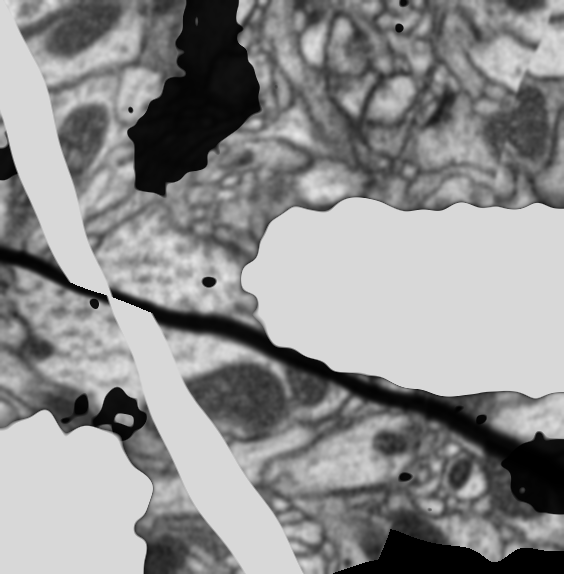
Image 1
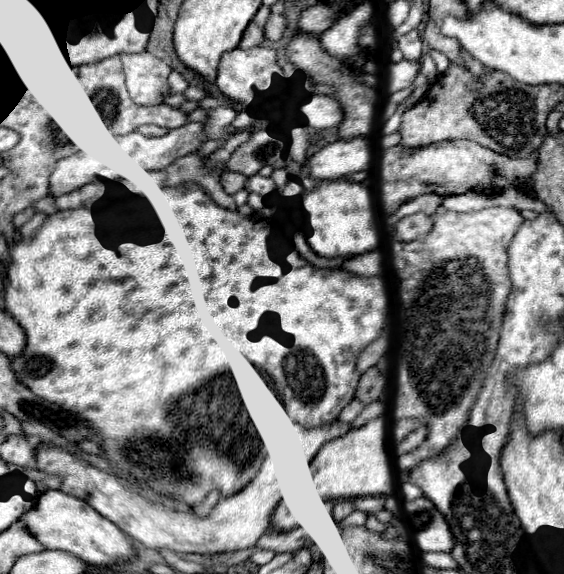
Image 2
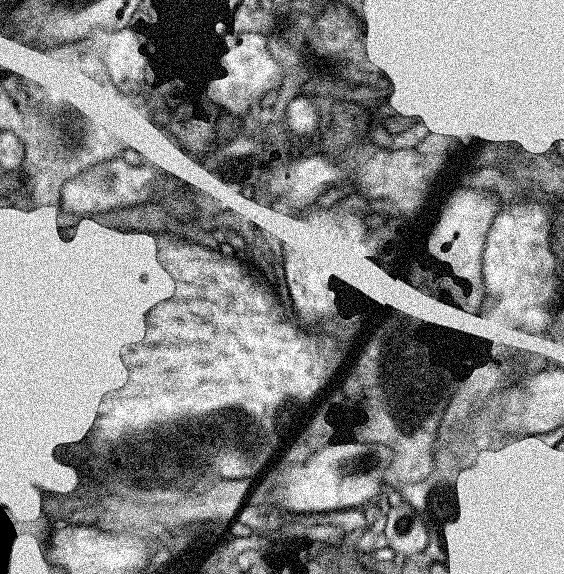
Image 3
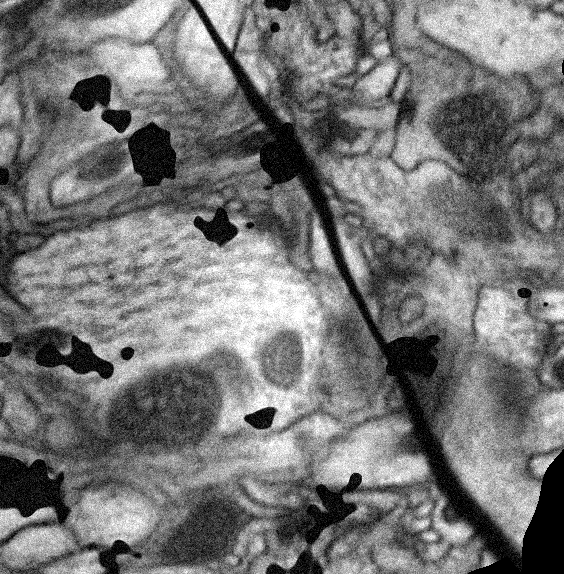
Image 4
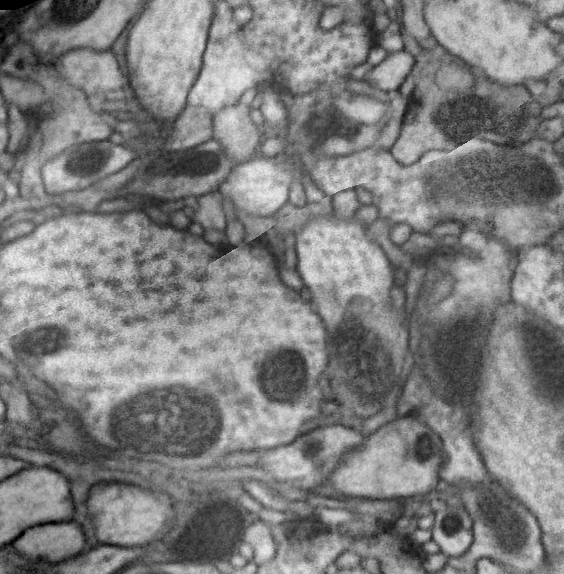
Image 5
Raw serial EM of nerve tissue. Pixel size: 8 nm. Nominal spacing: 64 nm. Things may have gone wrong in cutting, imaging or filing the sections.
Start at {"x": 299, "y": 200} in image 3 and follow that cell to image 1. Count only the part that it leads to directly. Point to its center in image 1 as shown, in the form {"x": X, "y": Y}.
{"x": 332, "y": 184}

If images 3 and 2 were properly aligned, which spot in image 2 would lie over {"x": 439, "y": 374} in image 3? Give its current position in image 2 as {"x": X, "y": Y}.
{"x": 475, "y": 340}

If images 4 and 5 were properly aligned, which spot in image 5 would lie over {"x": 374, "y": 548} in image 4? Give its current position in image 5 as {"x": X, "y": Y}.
{"x": 383, "y": 559}

